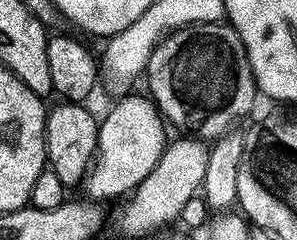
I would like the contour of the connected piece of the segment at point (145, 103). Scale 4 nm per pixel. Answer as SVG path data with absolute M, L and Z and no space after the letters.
M136 92L121 97L120 102L105 118L99 119L98 144L96 156L86 175L87 197L92 200L105 200L104 198L120 198L128 196L142 184L142 180L154 171L162 156L166 137L164 138L165 119L157 110L152 98L143 96L139 98Z

